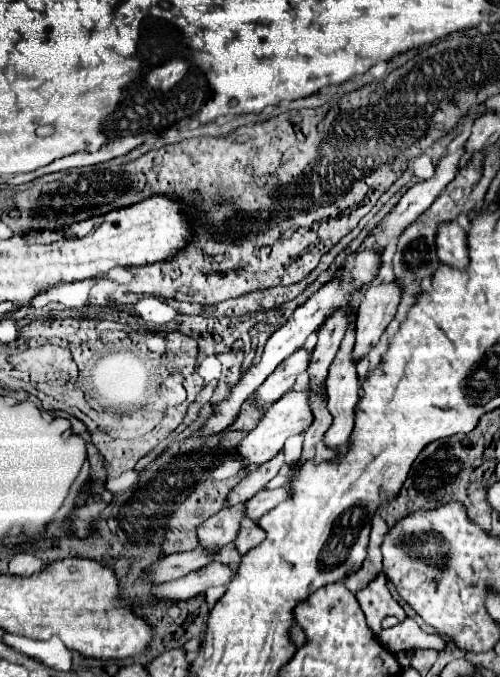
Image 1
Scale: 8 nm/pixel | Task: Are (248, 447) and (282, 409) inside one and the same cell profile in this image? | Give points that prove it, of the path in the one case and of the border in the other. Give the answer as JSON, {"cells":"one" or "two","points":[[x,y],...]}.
{"cells":"one","points":[[269,432]]}

